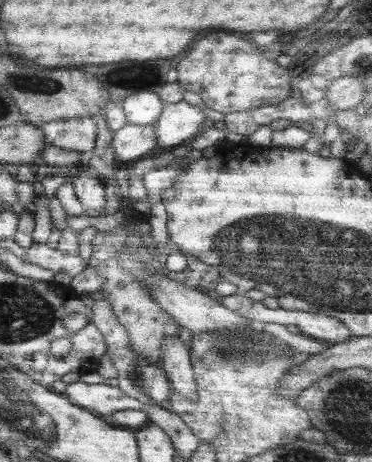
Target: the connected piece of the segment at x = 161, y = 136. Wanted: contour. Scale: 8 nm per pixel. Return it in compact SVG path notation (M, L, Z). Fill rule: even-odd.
M182 98L174 104L165 104L153 125L158 145L173 147L187 139L194 139L202 133L207 118L197 106L188 104Z

